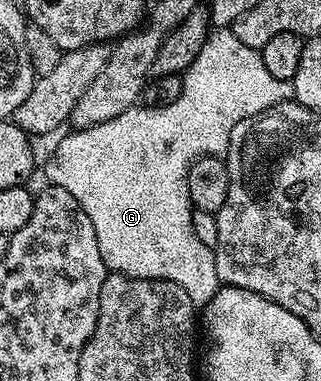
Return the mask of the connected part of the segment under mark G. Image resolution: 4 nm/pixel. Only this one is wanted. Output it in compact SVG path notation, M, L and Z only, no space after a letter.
M230 29L211 30L210 34L206 36L200 53L196 53L196 61L192 61L192 65L187 71L182 72L181 77L180 97L176 97L176 101L172 101L168 105L163 107L135 105L127 109L126 112L120 113L114 120L93 124L82 130L71 130L69 132L71 135L64 136L54 147L54 152L51 153L50 160L46 163L45 182L60 189L68 189L68 193L72 193L72 197L76 197L76 201L80 201L80 209L84 209L84 213L88 213L88 221L92 221L92 229L96 229L96 245L100 249L100 257L104 261L107 272L127 275L130 279L172 281L176 285L180 285L180 289L184 289L184 293L188 293L188 297L195 305L204 305L208 301L212 301L220 284L216 277L216 261L212 248L203 245L196 237L196 233L192 233L194 208L190 205L190 194L188 193L188 169L196 160L205 155L225 156L228 141L232 137L232 129L236 129L236 125L240 125L240 121L244 121L272 105L293 100L294 84L289 79L272 77L272 73L268 73L268 69L264 65L261 50L257 47L244 45L244 41L240 41L240 37L236 37L233 30Z

